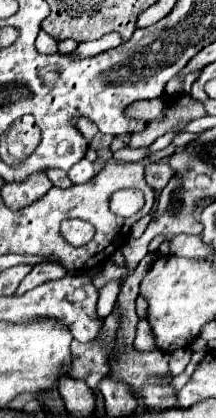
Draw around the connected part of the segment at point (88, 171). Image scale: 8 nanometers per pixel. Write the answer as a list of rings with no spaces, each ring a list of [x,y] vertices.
[[[80,160],[78,164],[74,164],[70,170],[68,170],[68,176],[74,184],[84,184],[88,182],[92,176],[94,176],[94,166],[90,160]]]

